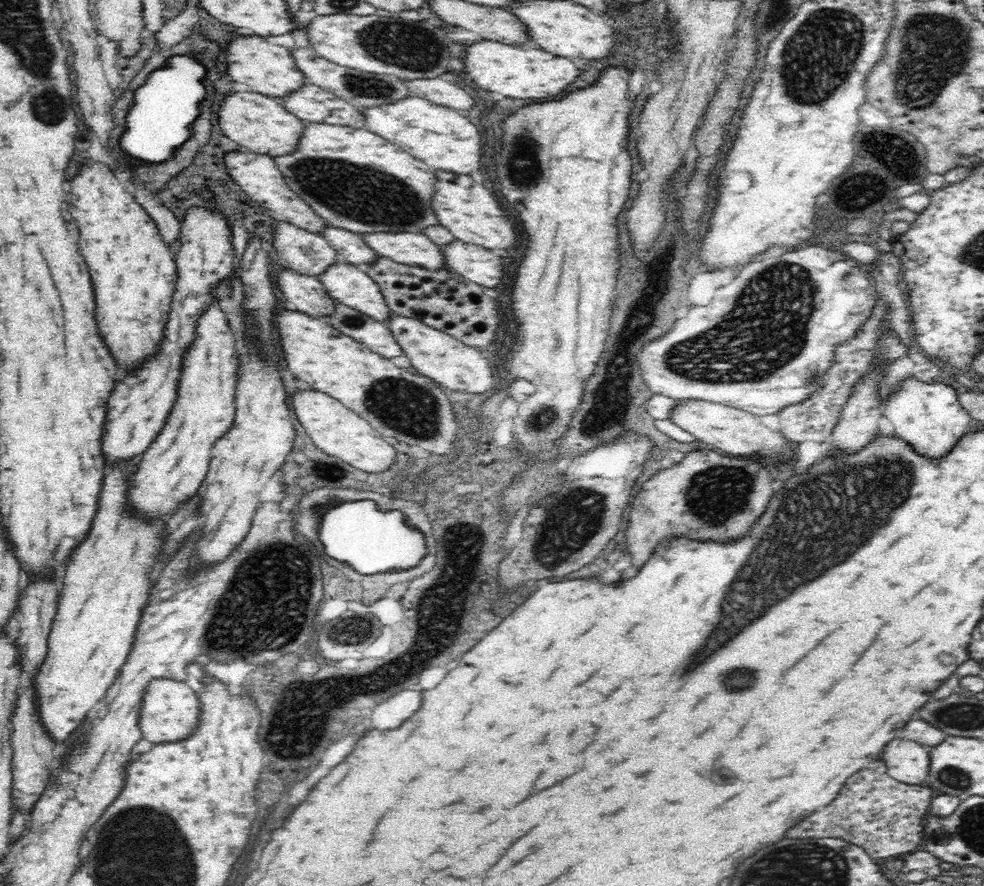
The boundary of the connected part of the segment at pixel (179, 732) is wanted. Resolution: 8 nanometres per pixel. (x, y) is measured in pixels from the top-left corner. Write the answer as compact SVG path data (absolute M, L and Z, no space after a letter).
M167 678L155 680L146 690L142 712L140 712L140 730L143 737L152 745L179 743L188 741L200 726L203 719L203 704L188 684Z

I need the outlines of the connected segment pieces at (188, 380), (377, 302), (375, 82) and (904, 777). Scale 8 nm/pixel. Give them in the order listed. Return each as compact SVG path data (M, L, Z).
M218 301L203 312L197 326L197 340L184 360L183 375L179 384L179 395L171 416L156 440L140 456L139 471L132 477L131 501L134 507L146 516L170 515L175 508L189 499L203 483L208 472L212 445L228 429L235 418L236 346L233 332L225 319Z
M338 262L321 275L319 280L324 284L328 295L339 301L339 304L348 305L348 308L354 308L361 315L370 316L374 321L391 322L393 310L386 303L380 286L360 267Z
M306 28L294 30L294 32L290 32L290 34L294 38L294 44L290 49L290 53L298 69L306 75L308 83L319 86L336 96L342 97L359 111L363 112L364 110L368 110L368 108L388 106L388 104L394 104L394 102L398 102L398 100L404 100L413 96L408 85L394 75L386 76L345 68L333 64L331 61L325 60L325 58L319 57L313 46L309 47L311 43L308 40Z
M892 740L882 754L888 775L897 782L928 784L931 772L932 748L912 740Z

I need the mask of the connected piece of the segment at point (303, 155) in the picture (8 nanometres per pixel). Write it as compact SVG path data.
M307 122L303 139L295 154L274 160L280 172L284 173L284 179L288 181L290 188L334 228L366 236L380 232L423 234L430 226L440 226L440 219L432 205L438 182L436 171L370 130Z

